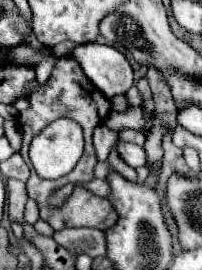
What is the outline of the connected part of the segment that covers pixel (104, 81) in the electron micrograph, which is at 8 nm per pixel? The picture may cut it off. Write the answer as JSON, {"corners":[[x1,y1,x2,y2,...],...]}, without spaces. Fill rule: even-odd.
{"corners":[[77,45,71,57,79,61,87,79,109,99,123,95,133,85,133,69,123,53,109,45]]}

